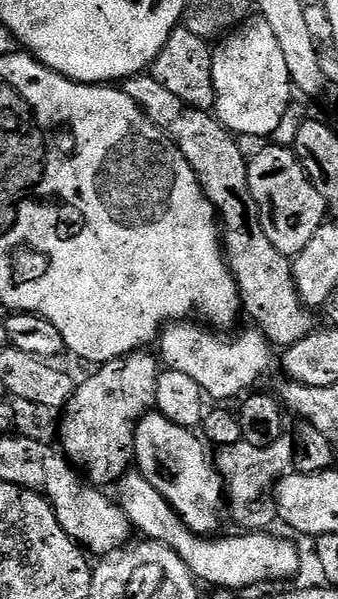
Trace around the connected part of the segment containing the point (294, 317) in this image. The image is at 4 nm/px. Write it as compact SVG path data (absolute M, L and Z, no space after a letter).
M140 74L124 81L124 92L129 94L147 117L158 126L176 144L186 161L193 167L198 176L199 184L207 196L207 201L215 207L215 215L218 216L221 225L221 243L227 257L227 265L231 267L233 278L239 287L241 308L255 319L254 327L266 336L272 346L286 346L295 344L309 333L316 331L316 313L304 304L295 288L295 269L292 257L281 254L273 242L265 234L261 226L261 218L257 210L257 202L253 202L253 194L249 194L248 188L248 164L247 159L241 154L238 139L229 132L219 119L212 113L199 111L181 98L172 94L161 86L150 74Z

